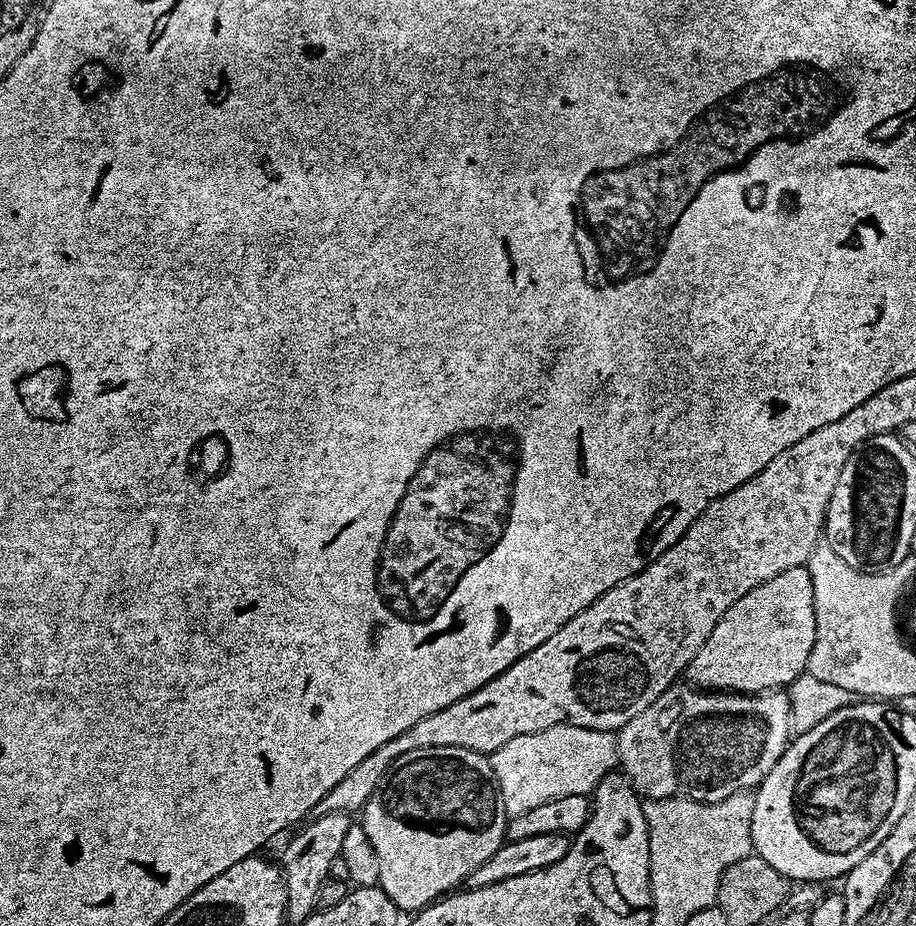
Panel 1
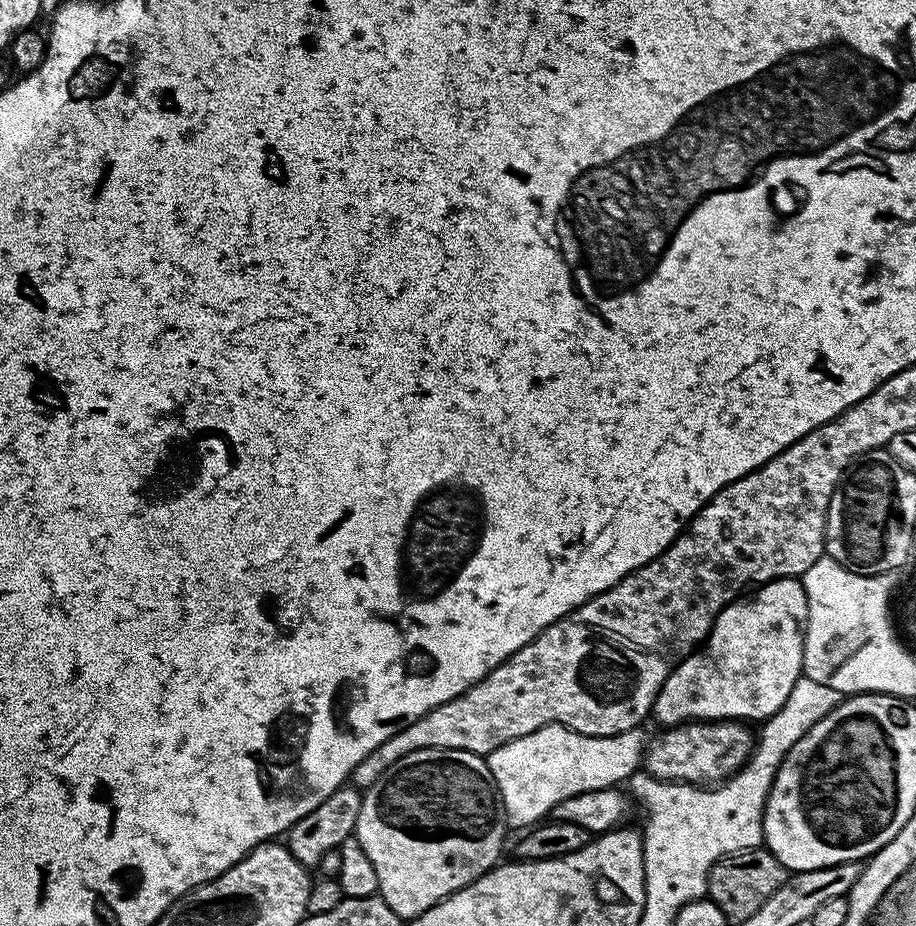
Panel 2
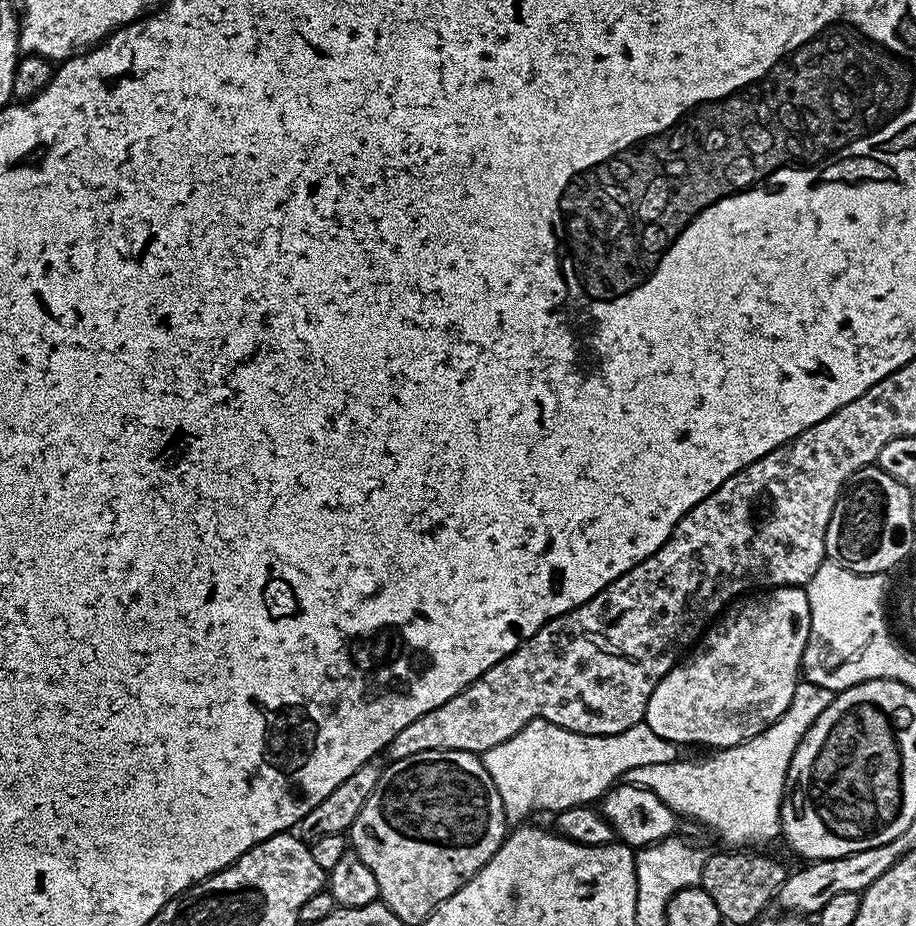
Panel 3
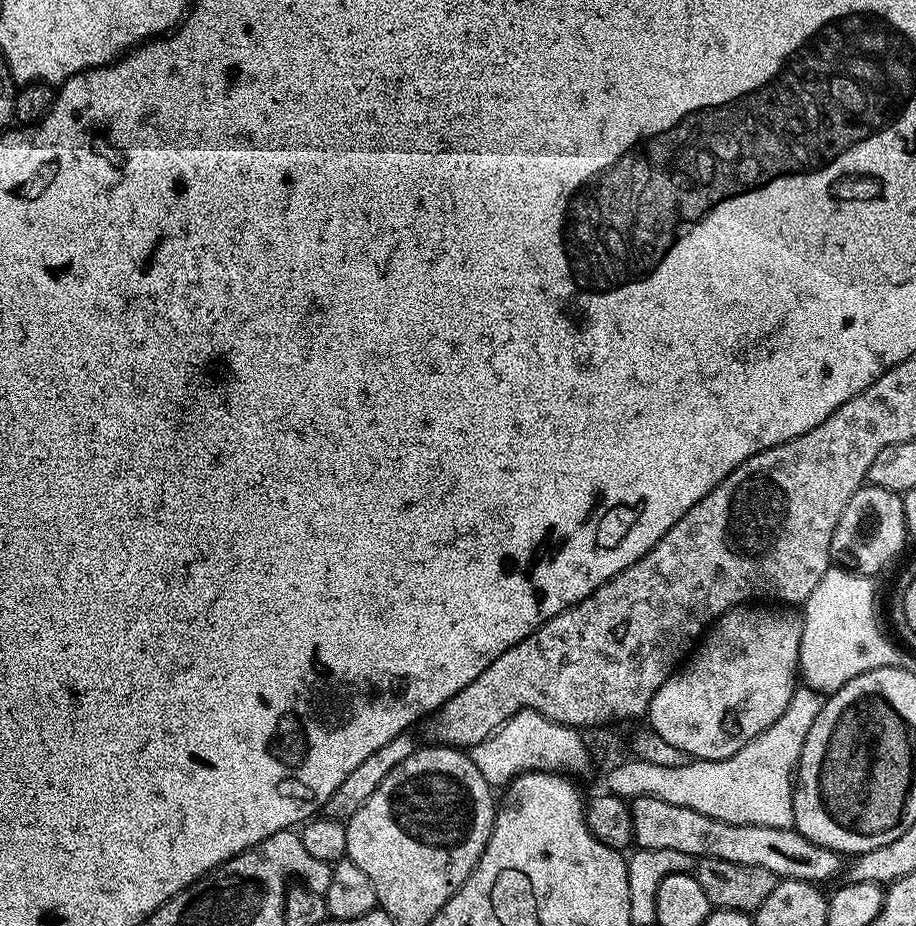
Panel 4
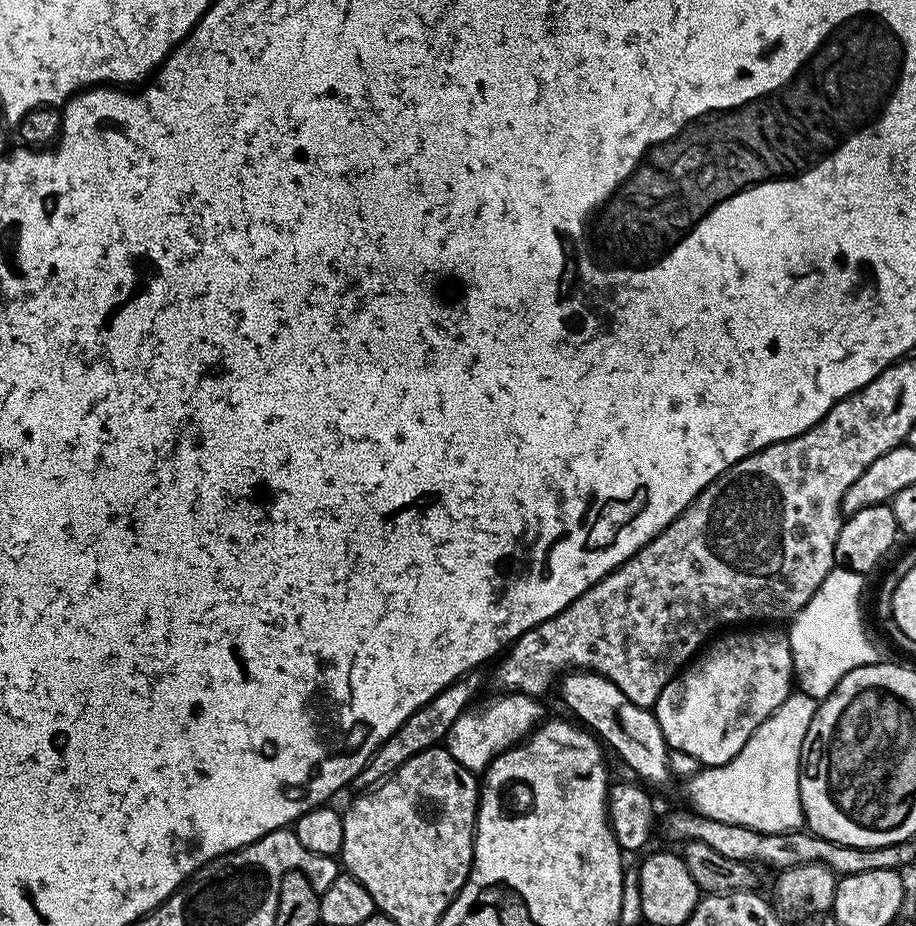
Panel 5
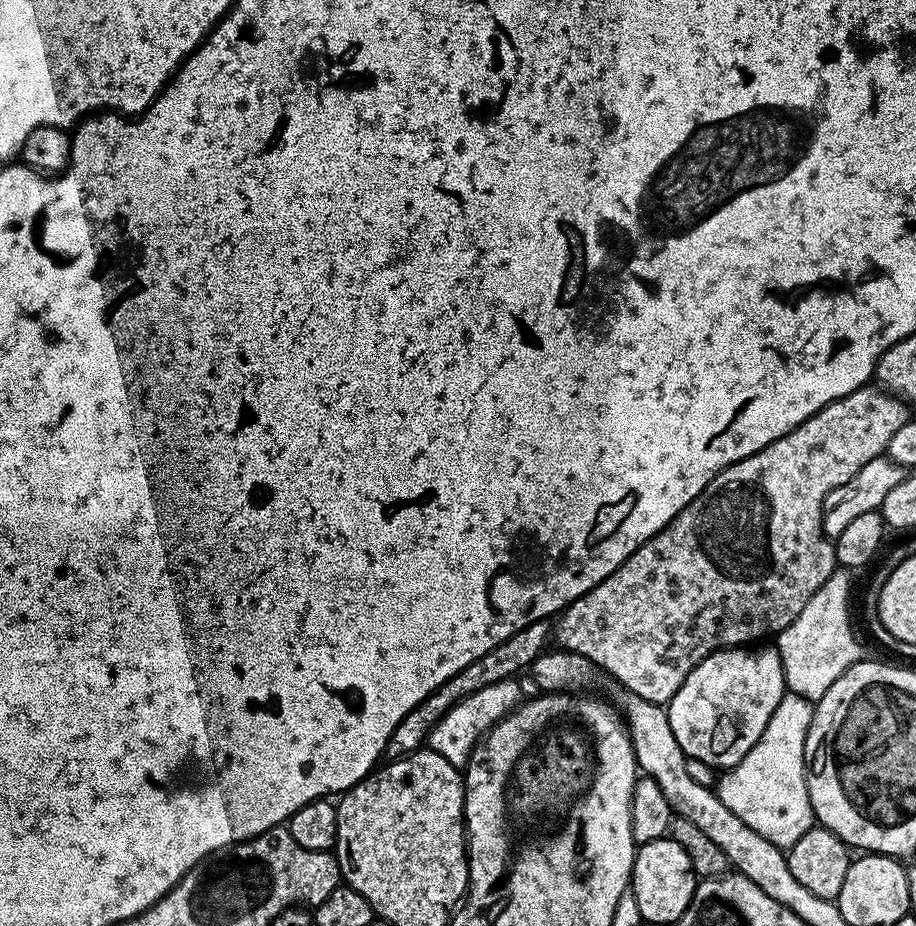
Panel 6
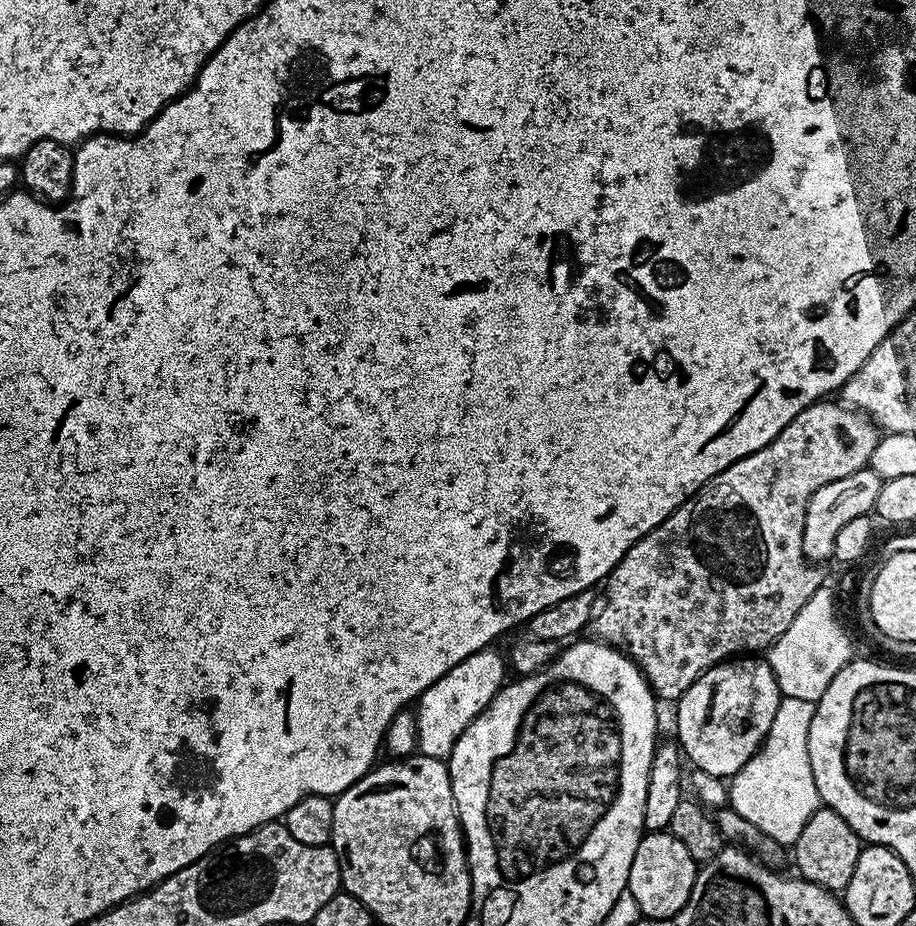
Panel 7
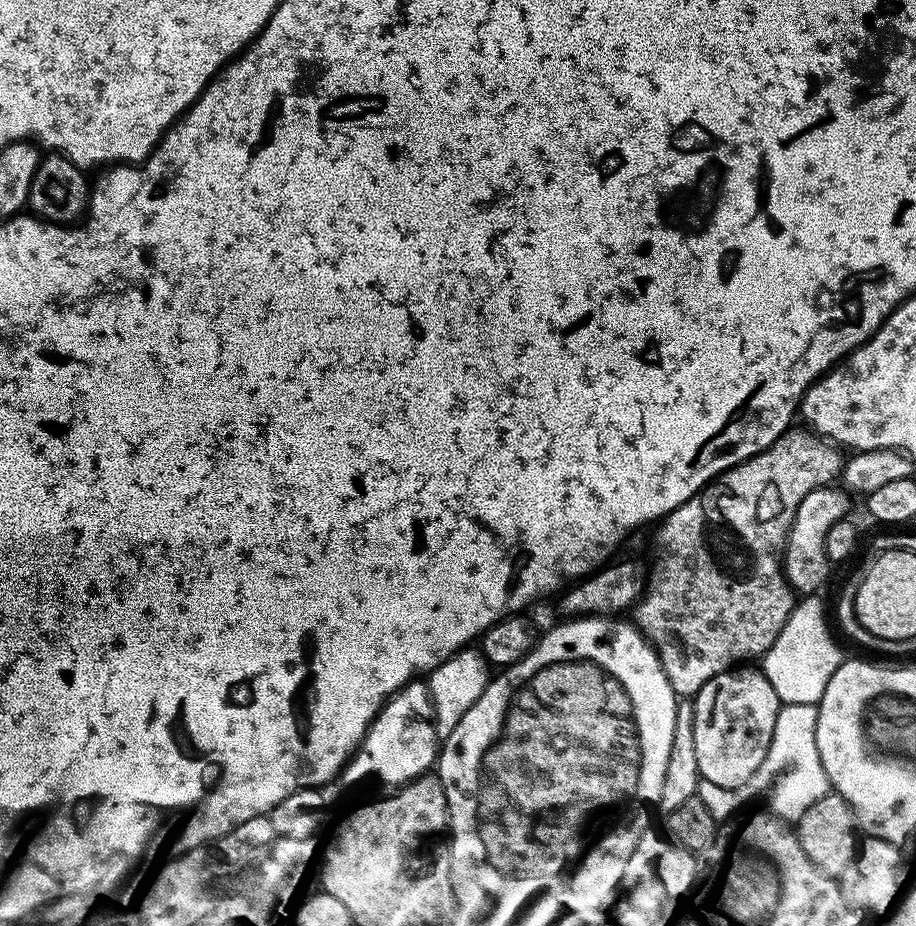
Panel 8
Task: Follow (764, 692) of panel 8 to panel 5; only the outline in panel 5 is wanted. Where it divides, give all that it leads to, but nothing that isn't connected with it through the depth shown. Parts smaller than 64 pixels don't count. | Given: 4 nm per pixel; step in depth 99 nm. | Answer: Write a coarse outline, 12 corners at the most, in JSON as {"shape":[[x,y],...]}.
{"shape":[[787,631],[717,635],[654,705],[671,751],[730,762],[794,690]]}

